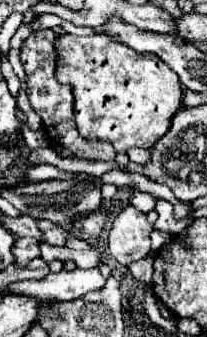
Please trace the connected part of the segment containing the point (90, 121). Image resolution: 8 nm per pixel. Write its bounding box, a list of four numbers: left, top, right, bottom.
[54,35,182,153]

